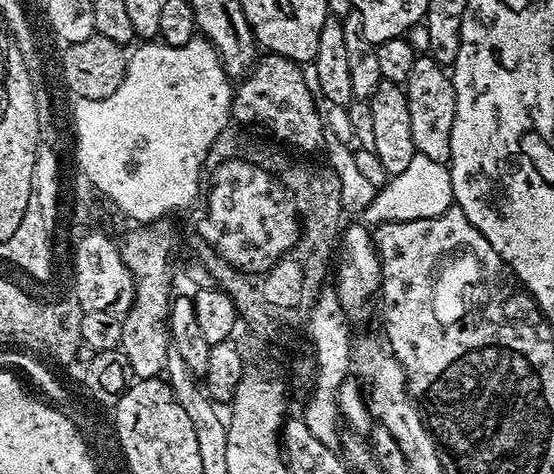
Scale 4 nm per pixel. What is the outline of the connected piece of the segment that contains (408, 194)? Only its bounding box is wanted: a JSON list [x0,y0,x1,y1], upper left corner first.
[361,153,454,227]

